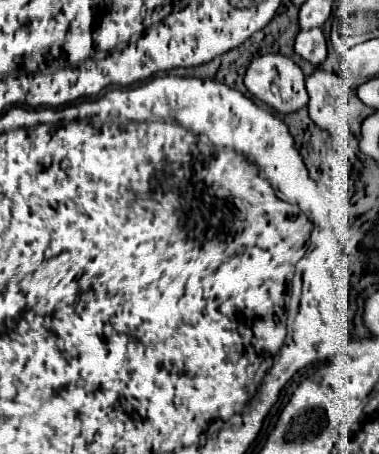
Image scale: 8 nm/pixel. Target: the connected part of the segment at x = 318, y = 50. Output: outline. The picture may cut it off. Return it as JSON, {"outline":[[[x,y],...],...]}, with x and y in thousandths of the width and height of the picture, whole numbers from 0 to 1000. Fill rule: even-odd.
{"outline":[[[794,66],[778,84],[778,115],[826,145],[842,145],[863,128],[863,93],[852,66]]]}

